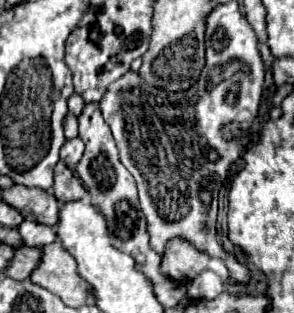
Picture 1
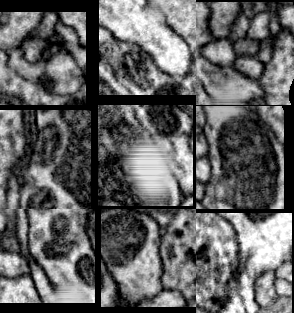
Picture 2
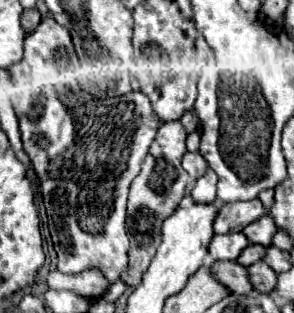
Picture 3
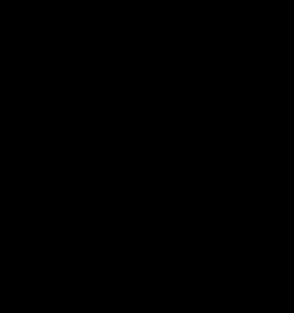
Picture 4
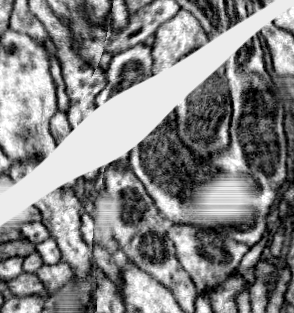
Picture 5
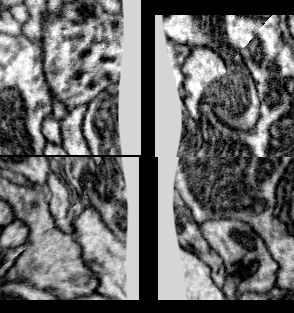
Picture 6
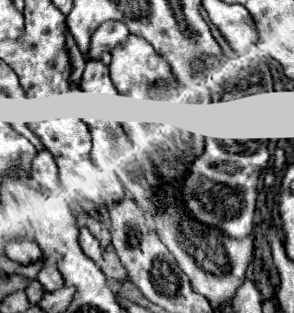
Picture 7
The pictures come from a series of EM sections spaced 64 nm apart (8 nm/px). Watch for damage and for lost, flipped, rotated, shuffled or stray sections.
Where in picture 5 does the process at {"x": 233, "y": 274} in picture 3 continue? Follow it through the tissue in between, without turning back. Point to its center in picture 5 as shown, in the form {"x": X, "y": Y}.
{"x": 28, "y": 285}

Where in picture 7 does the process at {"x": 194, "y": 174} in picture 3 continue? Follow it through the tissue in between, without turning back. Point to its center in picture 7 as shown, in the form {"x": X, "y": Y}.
{"x": 45, "y": 172}

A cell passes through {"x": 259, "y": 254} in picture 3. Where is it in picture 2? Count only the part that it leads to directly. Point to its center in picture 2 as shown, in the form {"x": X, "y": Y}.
{"x": 245, "y": 45}

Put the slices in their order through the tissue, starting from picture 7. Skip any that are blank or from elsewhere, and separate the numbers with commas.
7, 5, 6, 2, 1, 3

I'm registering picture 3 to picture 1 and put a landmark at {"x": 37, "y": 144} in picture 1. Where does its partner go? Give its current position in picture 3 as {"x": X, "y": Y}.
{"x": 234, "y": 151}

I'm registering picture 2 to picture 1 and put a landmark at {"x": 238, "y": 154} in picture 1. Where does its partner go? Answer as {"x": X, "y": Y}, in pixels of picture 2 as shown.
{"x": 28, "y": 181}

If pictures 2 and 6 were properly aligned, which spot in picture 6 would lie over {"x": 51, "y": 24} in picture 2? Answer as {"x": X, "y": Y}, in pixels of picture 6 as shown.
{"x": 231, "y": 293}

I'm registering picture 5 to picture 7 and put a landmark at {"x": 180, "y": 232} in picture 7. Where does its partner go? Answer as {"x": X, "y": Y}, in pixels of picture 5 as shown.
{"x": 184, "y": 219}

